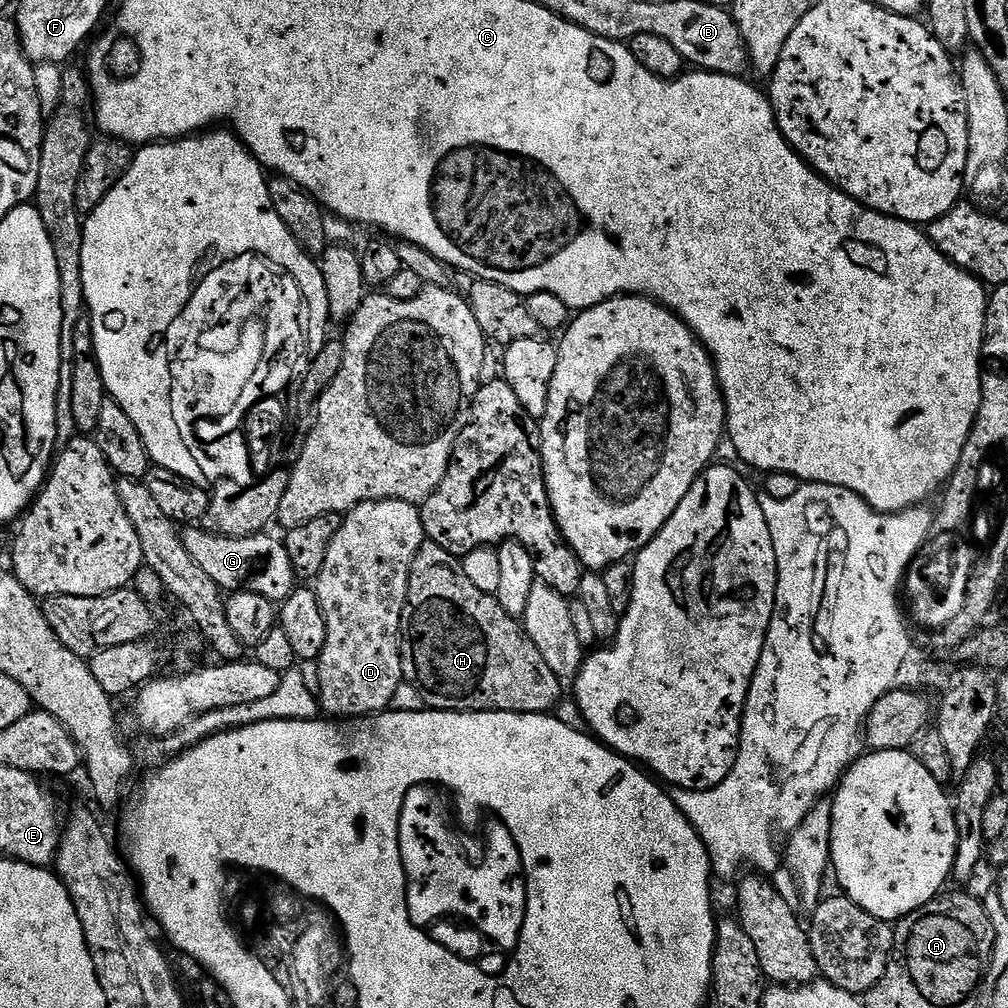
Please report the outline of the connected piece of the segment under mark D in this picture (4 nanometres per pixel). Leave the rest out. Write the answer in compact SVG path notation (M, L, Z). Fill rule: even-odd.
M395 498L354 506L344 516L338 534L334 534L330 550L326 550L326 562L322 562L322 570L314 581L318 606L322 606L322 618L326 618L326 646L322 646L318 661L318 699L329 717L363 718L379 714L391 705L394 690L405 683L400 649L402 614L408 601L412 563L425 542L419 507Z

